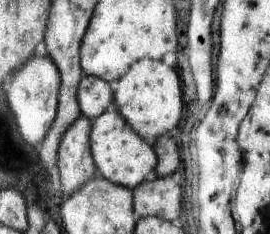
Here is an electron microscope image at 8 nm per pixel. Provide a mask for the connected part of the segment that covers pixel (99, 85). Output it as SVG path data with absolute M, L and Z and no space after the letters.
M87 74L79 83L77 100L82 115L92 121L113 108L113 89L109 82Z

